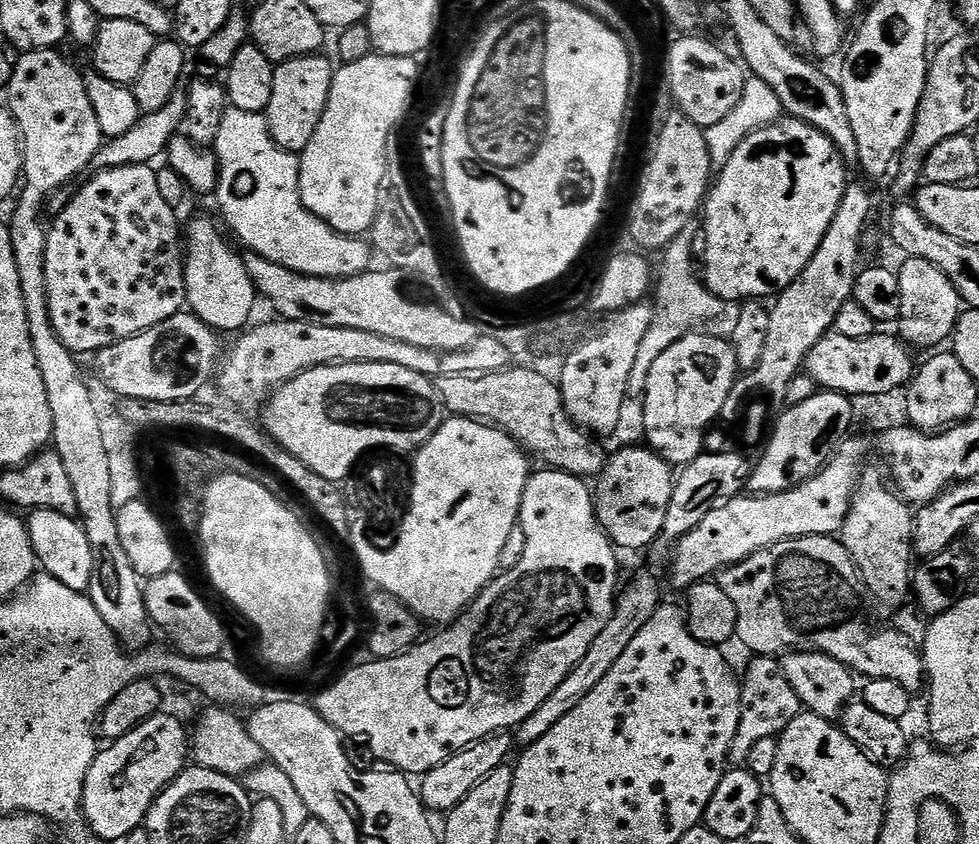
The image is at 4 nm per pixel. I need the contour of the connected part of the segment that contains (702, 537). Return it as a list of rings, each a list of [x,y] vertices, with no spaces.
[[[845,443],[836,455],[821,468],[817,476],[811,476],[806,482],[802,482],[790,490],[765,496],[739,494],[730,500],[723,501],[719,506],[715,506],[706,515],[706,518],[703,518],[702,522],[694,527],[694,530],[690,530],[674,545],[674,551],[670,556],[670,563],[672,562],[672,568],[670,564],[670,580],[672,576],[673,582],[681,590],[687,590],[693,584],[699,584],[715,577],[725,568],[734,566],[766,546],[774,546],[783,540],[793,540],[795,536],[836,536],[846,522],[852,498],[856,494],[858,481],[862,475],[860,455],[863,452],[862,445]]]

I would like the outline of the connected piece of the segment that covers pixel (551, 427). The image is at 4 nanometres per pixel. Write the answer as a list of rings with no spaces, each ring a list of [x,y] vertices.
[[[509,366],[501,372],[491,372],[485,376],[437,376],[434,383],[445,413],[464,416],[467,420],[479,420],[499,428],[525,452],[533,457],[541,456],[548,463],[545,465],[555,471],[569,472],[571,476],[581,478],[595,478],[604,469],[606,451],[596,441],[599,439],[590,438],[585,429],[579,428],[568,417],[560,385],[553,377],[551,380],[532,368]]]

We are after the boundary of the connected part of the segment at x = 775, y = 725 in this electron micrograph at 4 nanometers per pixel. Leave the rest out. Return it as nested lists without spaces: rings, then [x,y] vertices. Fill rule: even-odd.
[[[753,655],[751,659],[752,661],[749,662],[744,676],[742,672],[738,731],[734,733],[734,742],[730,742],[730,750],[728,751],[728,763],[732,766],[747,765],[750,749],[756,743],[762,742],[762,738],[770,738],[771,736],[779,737],[780,733],[786,730],[786,726],[790,726],[790,722],[794,722],[794,718],[798,718],[802,714],[802,705],[798,694],[794,694],[794,686],[790,686],[790,682],[786,682],[780,660],[774,656],[758,655]]]

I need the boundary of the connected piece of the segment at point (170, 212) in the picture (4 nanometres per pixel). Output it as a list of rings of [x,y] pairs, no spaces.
[[[147,164],[106,168],[95,173],[96,177],[81,190],[77,196],[69,199],[68,205],[51,221],[47,229],[46,242],[46,302],[50,310],[50,322],[62,338],[62,346],[66,346],[74,354],[89,352],[95,354],[122,342],[126,338],[136,336],[140,332],[150,330],[158,322],[166,322],[166,318],[174,318],[174,314],[185,311],[188,295],[186,294],[186,278],[184,277],[185,249],[182,247],[182,224],[176,221],[176,212],[170,201],[164,197],[160,189],[160,180],[156,177],[155,167]]]

